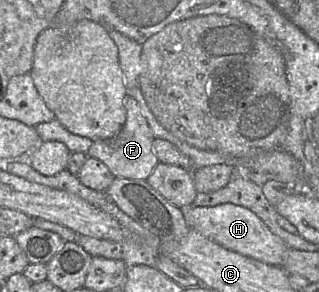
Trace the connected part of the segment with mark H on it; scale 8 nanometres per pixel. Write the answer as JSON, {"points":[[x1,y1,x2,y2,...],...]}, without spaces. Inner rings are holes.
{"points":[[226,203,214,207,190,206,183,209,184,217,191,229,195,229,206,238,220,246,256,259,268,265,280,266,289,247,285,242,273,234,265,223,251,210]]}

